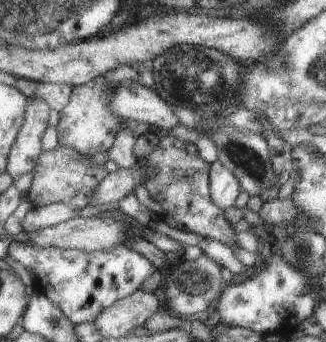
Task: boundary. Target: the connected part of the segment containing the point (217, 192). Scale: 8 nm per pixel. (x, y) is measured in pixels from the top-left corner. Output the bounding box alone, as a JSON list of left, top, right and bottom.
[211,161,241,209]

